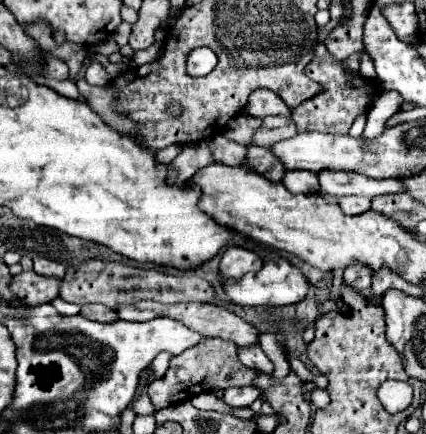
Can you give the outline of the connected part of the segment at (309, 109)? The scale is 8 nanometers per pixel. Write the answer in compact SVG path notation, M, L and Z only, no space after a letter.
M323 44L317 46L315 58L307 66L307 76L311 80L319 82L325 90L321 94L317 94L315 98L311 98L311 100L307 100L291 110L291 118L297 124L297 132L317 130L317 132L327 132L327 134L347 134L355 118L359 114L363 114L363 110L369 108L369 104L375 96L373 86L369 86L369 84L357 86L357 76L345 72L343 64L339 60L335 60Z

